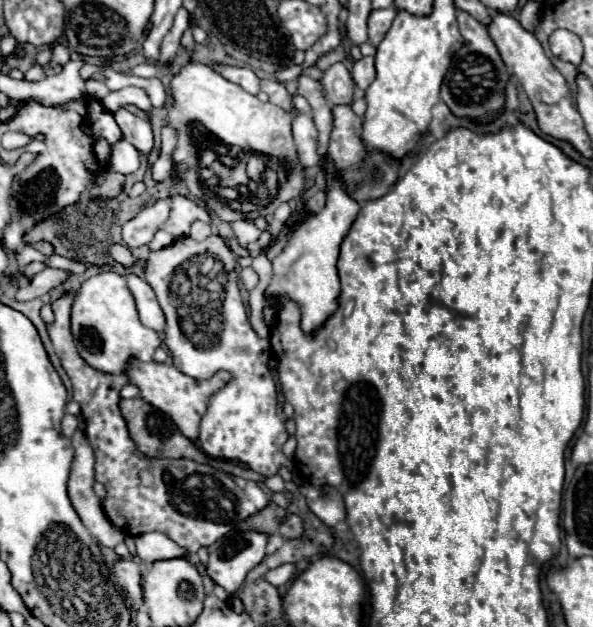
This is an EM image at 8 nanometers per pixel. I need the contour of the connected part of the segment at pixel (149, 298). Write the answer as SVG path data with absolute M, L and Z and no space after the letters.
M135 274L127 276L127 284L129 284L129 290L135 296L141 322L147 328L155 330L155 332L163 332L165 330L165 316L161 312L161 306L157 302L157 296L155 296L153 288L145 280L135 276Z

